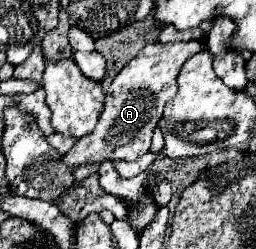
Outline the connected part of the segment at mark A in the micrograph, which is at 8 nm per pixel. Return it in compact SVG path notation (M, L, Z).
M197 40L171 42L171 44L147 44L131 62L111 82L105 94L105 110L99 116L95 130L75 142L75 146L65 154L63 162L71 166L81 166L99 160L137 160L151 146L151 136L157 122L163 116L163 108L171 96L177 92L177 74L185 60L205 46Z

